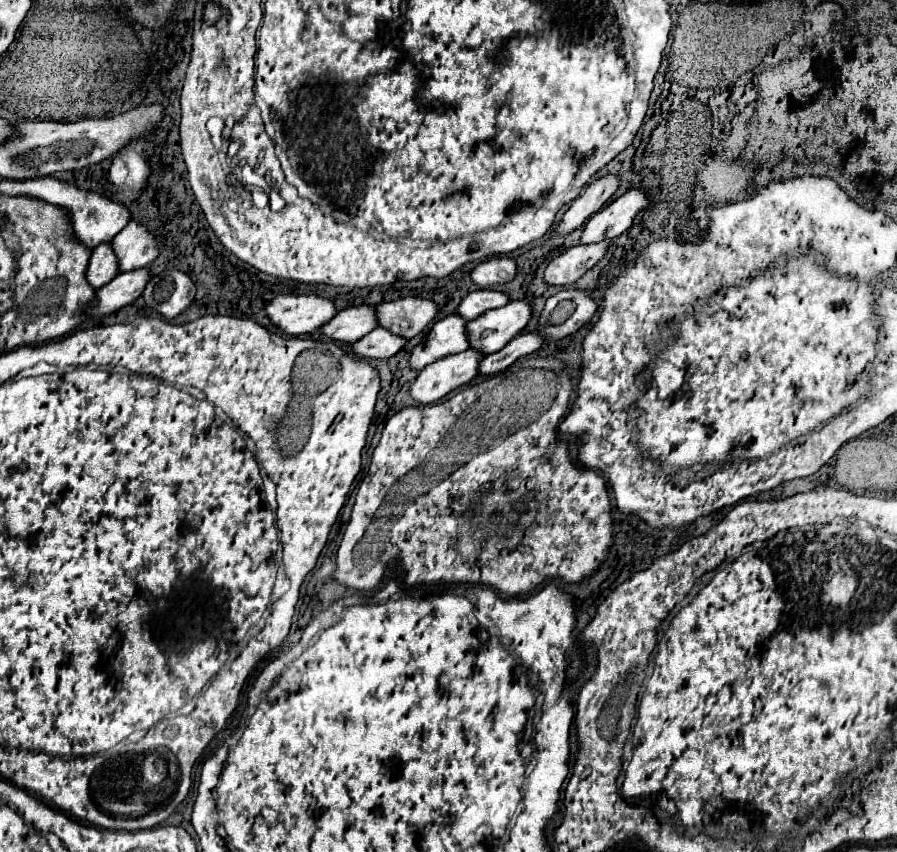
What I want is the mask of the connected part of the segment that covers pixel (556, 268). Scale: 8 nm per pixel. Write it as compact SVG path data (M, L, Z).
M604 239L602 243L576 245L564 251L560 257L552 259L546 267L544 279L552 285L570 285L578 281L588 269L592 269L610 249L612 239Z

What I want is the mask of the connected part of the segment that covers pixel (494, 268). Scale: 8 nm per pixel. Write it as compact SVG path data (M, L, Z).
M494 255L494 259L482 261L472 271L474 283L478 283L478 287L482 287L482 289L494 287L494 285L504 285L504 283L512 281L514 275L516 275L514 259L502 257L502 255Z

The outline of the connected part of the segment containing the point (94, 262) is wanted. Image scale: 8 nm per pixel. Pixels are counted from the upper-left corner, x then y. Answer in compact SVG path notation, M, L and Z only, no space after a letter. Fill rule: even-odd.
M100 243L90 257L90 265L86 271L88 283L96 289L110 283L118 275L118 263L114 259L114 251L110 251L110 243Z

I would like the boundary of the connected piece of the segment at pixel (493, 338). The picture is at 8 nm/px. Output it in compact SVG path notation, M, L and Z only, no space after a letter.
M510 301L504 307L486 311L478 319L466 325L470 347L484 353L500 351L508 341L522 333L522 329L532 319L532 305L528 301Z

